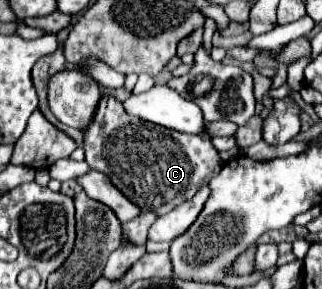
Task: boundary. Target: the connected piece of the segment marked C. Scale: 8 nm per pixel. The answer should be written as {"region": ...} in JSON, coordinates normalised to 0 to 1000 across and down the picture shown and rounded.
{"region":[[[339,322],[314,329],[283,426],[258,439],[258,509],[283,585],[326,599],[438,730],[488,730],[494,744],[593,689],[693,578],[693,550],[649,474],[562,467],[556,453],[425,412]]]}

